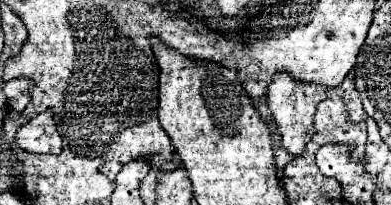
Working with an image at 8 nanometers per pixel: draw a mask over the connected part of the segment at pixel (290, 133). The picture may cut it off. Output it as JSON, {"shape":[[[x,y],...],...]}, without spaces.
{"shape":[[[278,71],[278,75],[274,75],[274,79],[270,81],[270,87],[266,91],[266,99],[268,99],[268,107],[274,115],[278,133],[282,137],[282,145],[286,147],[288,153],[292,153],[292,155],[302,153],[302,149],[306,147],[306,143],[314,131],[314,115],[316,115],[318,101],[332,97],[332,95],[344,97],[348,111],[350,111],[350,121],[356,123],[358,121],[358,91],[350,77],[346,77],[338,87],[318,87],[316,83],[298,83],[298,79],[294,79],[292,75],[286,75],[286,71]]]}

